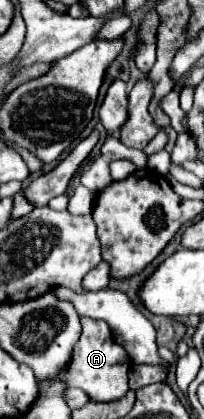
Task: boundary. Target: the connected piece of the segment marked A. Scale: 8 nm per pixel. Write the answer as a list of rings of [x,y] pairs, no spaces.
[[[81,317],[81,325],[83,331],[71,355],[71,363],[67,363],[67,371],[63,371],[59,379],[63,379],[67,387],[83,389],[91,403],[109,403],[123,397],[129,389],[127,373],[131,369],[131,359],[127,351],[123,351],[123,347],[115,341],[115,337],[111,335],[111,327],[107,327],[107,323],[91,317]]]

